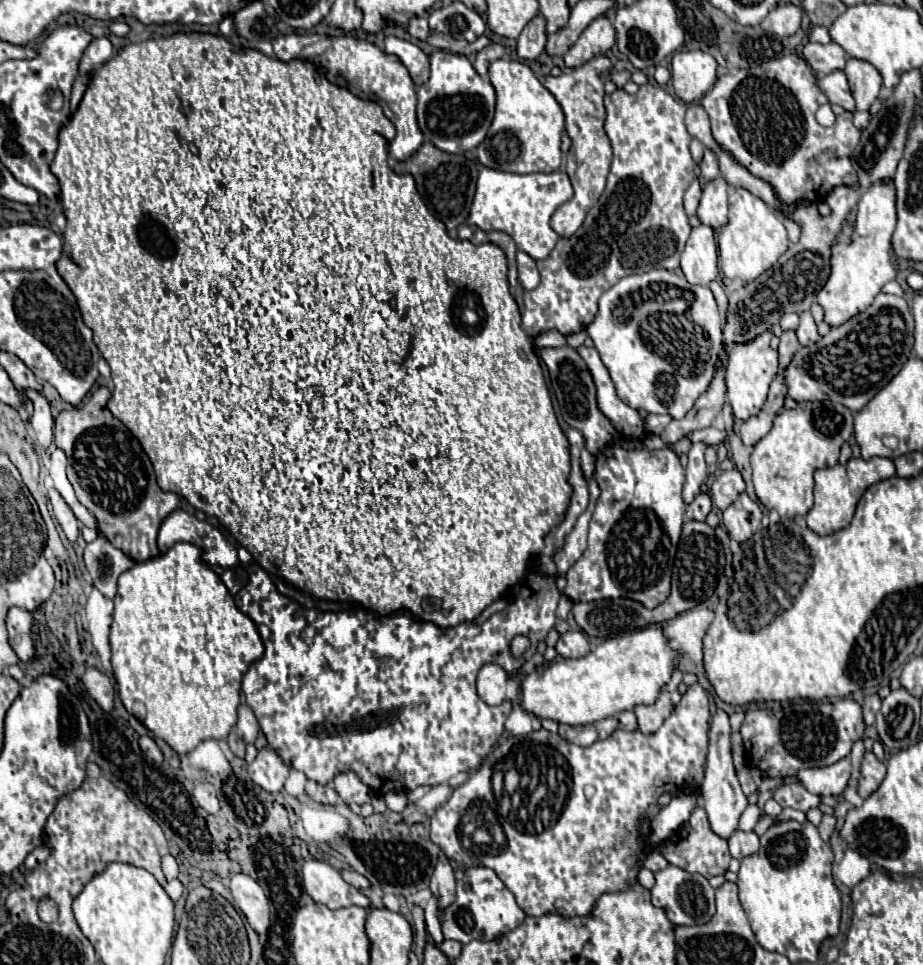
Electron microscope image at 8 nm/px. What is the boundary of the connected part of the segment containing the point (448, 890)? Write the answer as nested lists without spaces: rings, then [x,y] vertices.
[[[441,861],[437,863],[429,889],[433,897],[437,897],[439,911],[445,911],[455,901],[455,877],[449,863],[441,863]]]

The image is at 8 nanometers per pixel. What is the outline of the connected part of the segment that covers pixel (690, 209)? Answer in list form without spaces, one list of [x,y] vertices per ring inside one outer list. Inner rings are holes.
[[[695,179],[685,193],[685,213],[687,215],[695,215],[699,207],[699,199],[701,199],[701,187],[699,187],[699,181]]]

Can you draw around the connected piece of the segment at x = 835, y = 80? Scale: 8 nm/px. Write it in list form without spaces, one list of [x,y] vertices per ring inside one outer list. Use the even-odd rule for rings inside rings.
[[[831,71],[827,75],[817,77],[817,85],[827,95],[829,103],[841,105],[847,111],[855,111],[855,101],[851,97],[851,91],[847,87],[847,77],[843,75],[843,71]]]

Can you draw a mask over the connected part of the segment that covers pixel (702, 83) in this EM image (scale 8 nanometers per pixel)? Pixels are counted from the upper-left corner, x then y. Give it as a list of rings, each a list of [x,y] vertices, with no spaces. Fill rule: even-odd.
[[[677,51],[673,55],[671,83],[675,95],[685,103],[697,103],[717,79],[717,61],[703,51]]]

